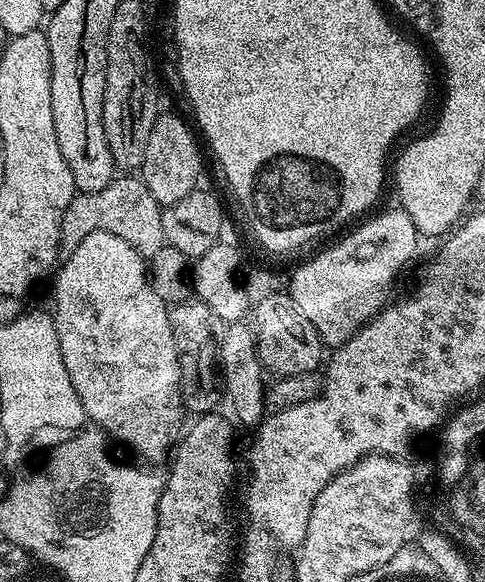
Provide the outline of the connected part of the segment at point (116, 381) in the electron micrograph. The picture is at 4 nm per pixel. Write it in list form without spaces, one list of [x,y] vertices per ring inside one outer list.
[[[92,231],[90,237],[82,237],[76,248],[63,256],[55,279],[58,345],[84,411],[109,440],[125,443],[134,454],[156,465],[177,442],[181,430],[182,388],[180,358],[168,316],[170,307],[154,293],[148,281],[145,256],[126,245],[122,237],[114,237],[114,233]]]

